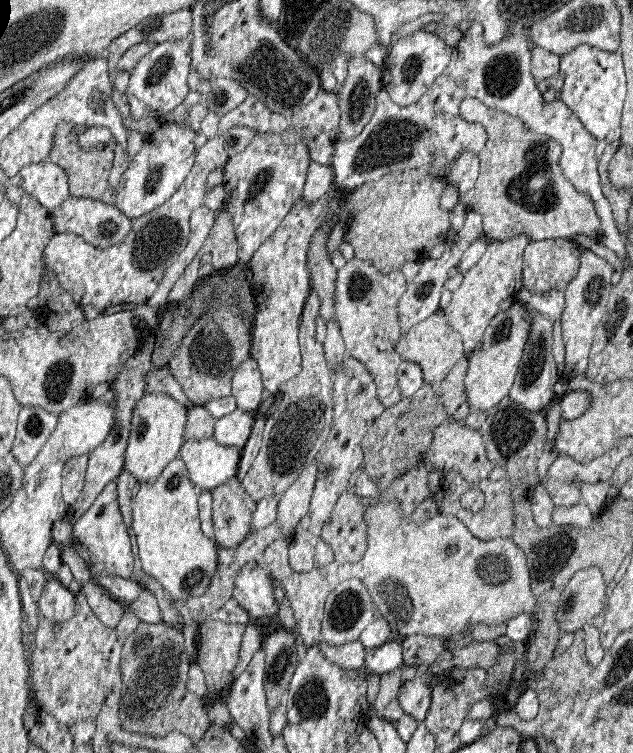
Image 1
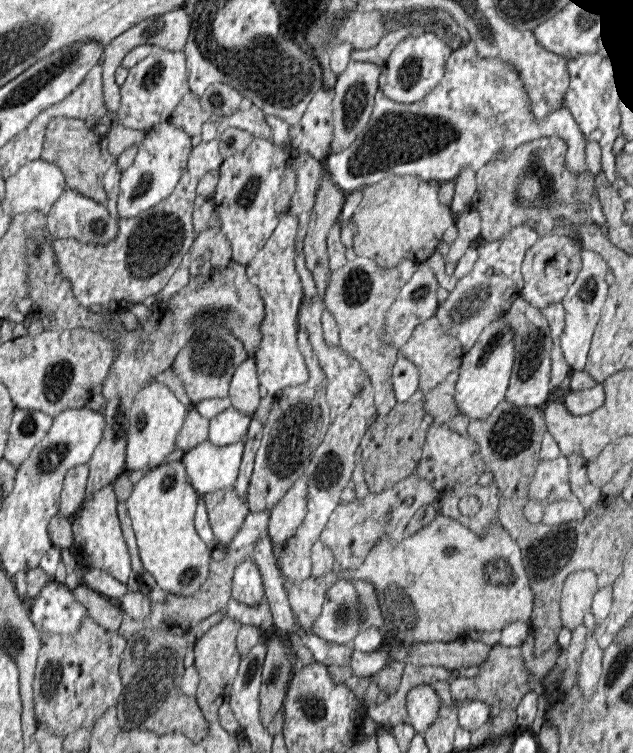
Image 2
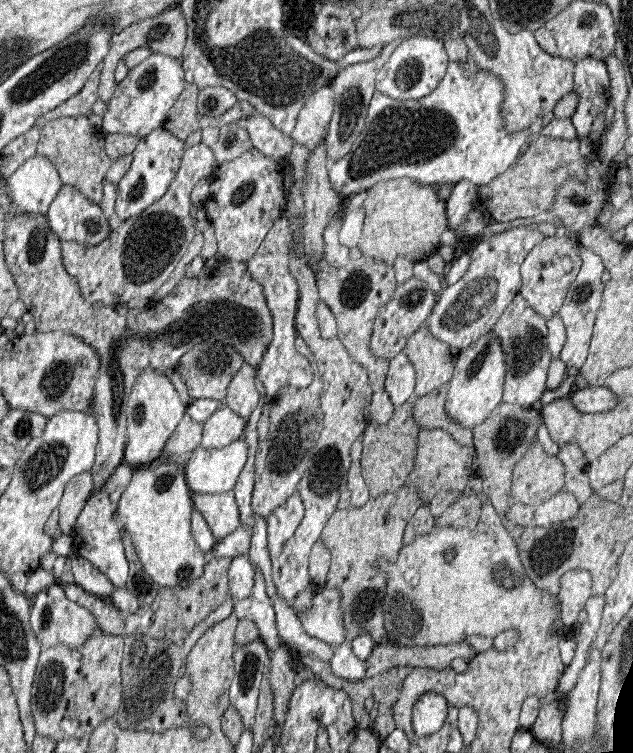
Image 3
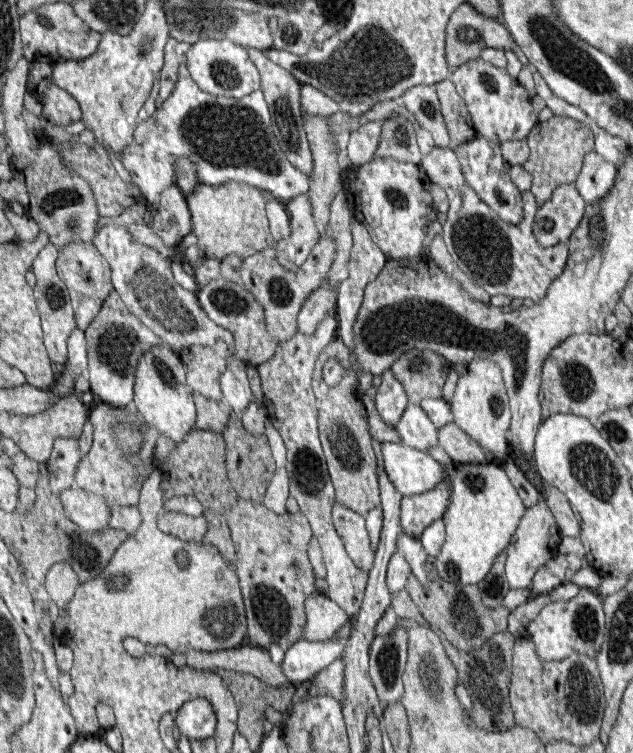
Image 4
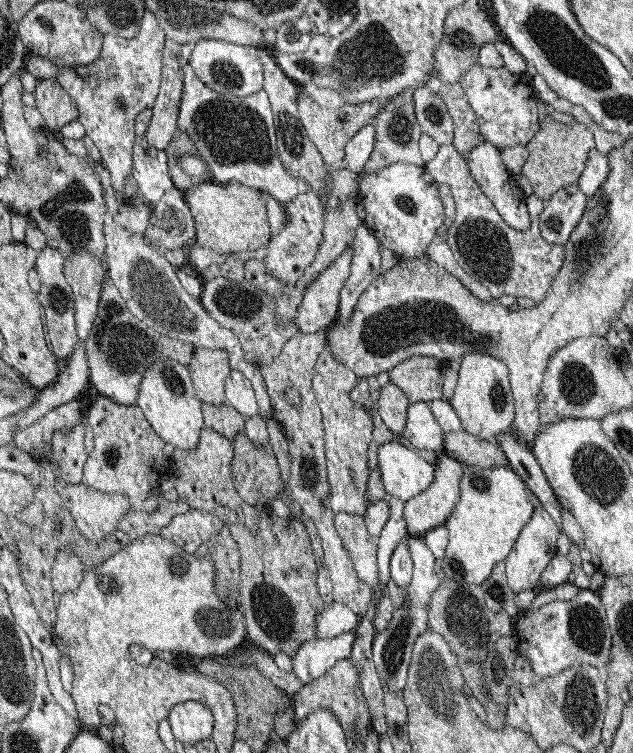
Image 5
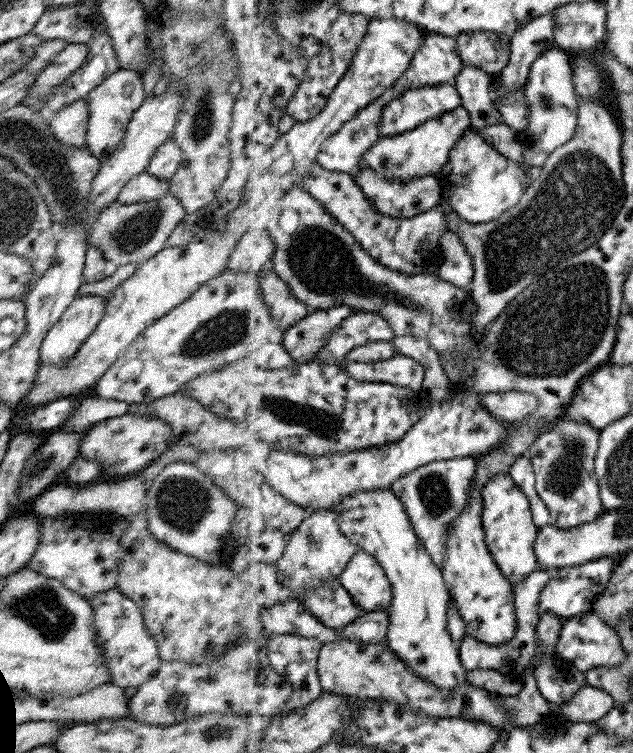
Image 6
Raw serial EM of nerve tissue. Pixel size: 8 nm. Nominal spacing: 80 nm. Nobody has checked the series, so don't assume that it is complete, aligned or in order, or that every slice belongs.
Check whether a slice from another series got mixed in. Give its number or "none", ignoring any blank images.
6

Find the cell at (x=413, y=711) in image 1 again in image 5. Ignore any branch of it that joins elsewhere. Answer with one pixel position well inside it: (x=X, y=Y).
(x=191, y=722)

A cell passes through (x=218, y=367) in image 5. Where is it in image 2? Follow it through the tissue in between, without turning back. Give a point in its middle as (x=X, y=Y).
(x=435, y=354)

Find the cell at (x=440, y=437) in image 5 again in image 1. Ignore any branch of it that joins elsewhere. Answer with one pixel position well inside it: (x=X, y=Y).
(x=231, y=431)

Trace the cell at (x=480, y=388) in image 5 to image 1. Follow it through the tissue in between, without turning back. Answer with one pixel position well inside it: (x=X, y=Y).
(x=156, y=437)

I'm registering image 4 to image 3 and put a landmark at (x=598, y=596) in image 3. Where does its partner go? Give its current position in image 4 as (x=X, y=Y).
(x=34, y=596)

